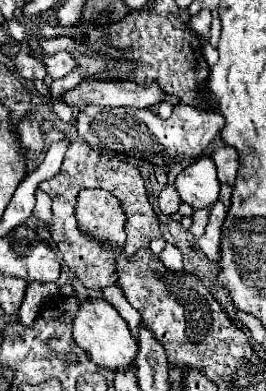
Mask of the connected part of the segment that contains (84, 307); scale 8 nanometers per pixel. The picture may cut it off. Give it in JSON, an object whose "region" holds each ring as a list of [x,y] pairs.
{"region":[[[87,299],[79,305],[73,319],[73,339],[87,353],[87,357],[105,369],[127,371],[137,357],[137,339],[131,335],[125,319],[115,311],[115,307],[103,299]]]}

